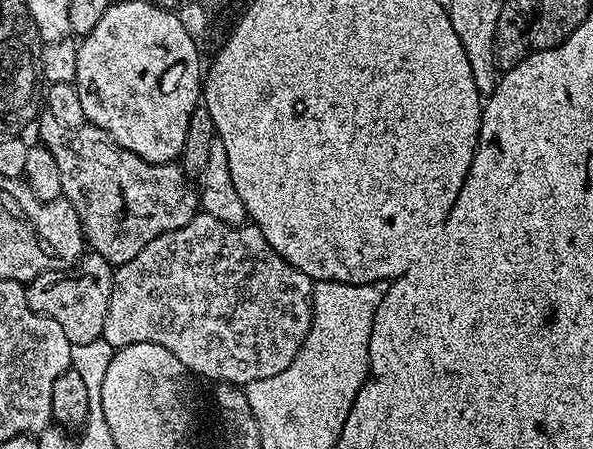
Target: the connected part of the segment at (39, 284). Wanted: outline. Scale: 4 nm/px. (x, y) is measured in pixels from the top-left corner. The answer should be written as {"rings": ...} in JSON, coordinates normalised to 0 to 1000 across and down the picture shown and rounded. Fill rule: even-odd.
{"rings":[[[159,561],[142,563],[115,601],[84,601],[44,630],[49,686],[96,713],[96,722],[103,722],[103,739],[110,739],[121,771],[150,766],[150,757],[174,748],[177,704],[184,695],[189,617],[191,595],[177,579],[177,570]]]}

